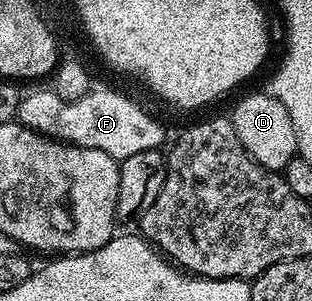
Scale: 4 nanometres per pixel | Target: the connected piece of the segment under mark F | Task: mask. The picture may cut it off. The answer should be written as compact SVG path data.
M92 88L80 100L64 100L53 90L34 90L18 103L17 121L56 142L64 142L80 148L96 148L108 152L116 160L136 156L136 152L157 150L166 134L162 126L141 106L118 90Z

